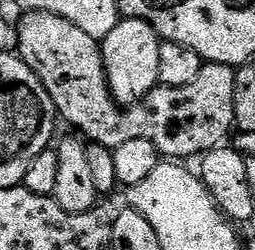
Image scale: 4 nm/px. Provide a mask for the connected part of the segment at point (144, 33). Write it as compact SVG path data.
M123 17L108 32L108 36L101 39L102 59L106 69L106 79L114 101L125 108L143 102L154 87L159 85L160 76L160 48L163 41L159 38L156 28L139 18Z

